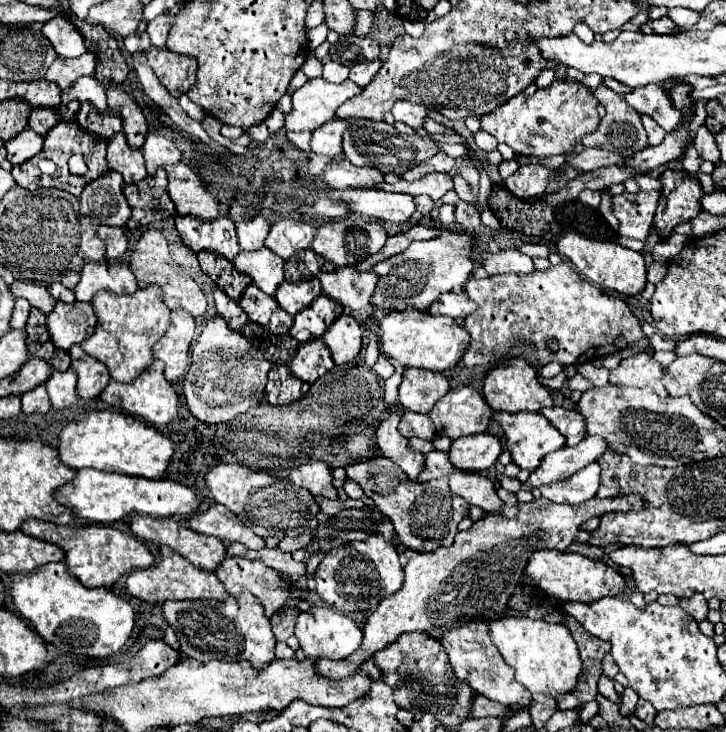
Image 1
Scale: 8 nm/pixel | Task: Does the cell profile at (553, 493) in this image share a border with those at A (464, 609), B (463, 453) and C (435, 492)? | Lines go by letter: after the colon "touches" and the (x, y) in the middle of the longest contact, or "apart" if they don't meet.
A: touches (566, 503)
B: apart
C: apart

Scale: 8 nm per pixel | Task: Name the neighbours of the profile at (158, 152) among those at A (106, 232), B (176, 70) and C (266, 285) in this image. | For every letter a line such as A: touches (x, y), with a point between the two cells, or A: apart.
A: apart
B: apart
C: apart

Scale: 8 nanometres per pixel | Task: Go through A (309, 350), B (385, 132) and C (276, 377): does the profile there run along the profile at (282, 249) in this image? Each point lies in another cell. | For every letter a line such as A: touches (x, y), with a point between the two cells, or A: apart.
A: apart
B: apart
C: apart

